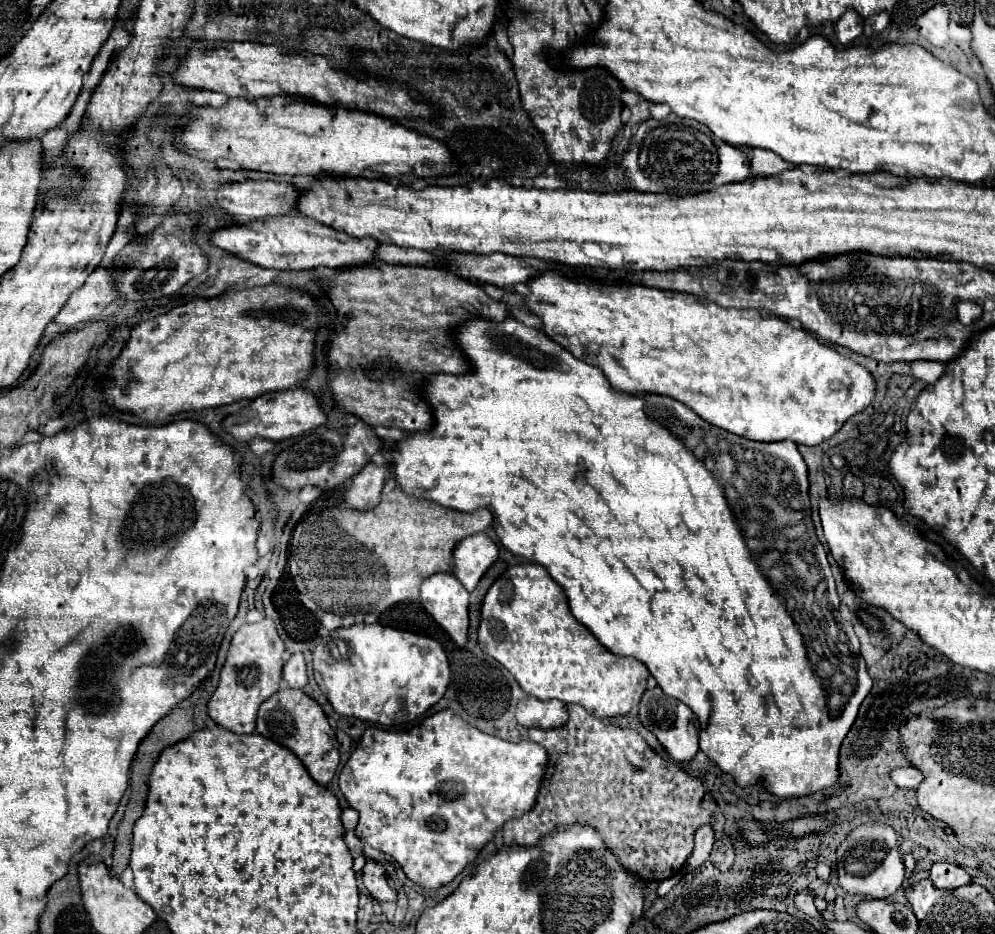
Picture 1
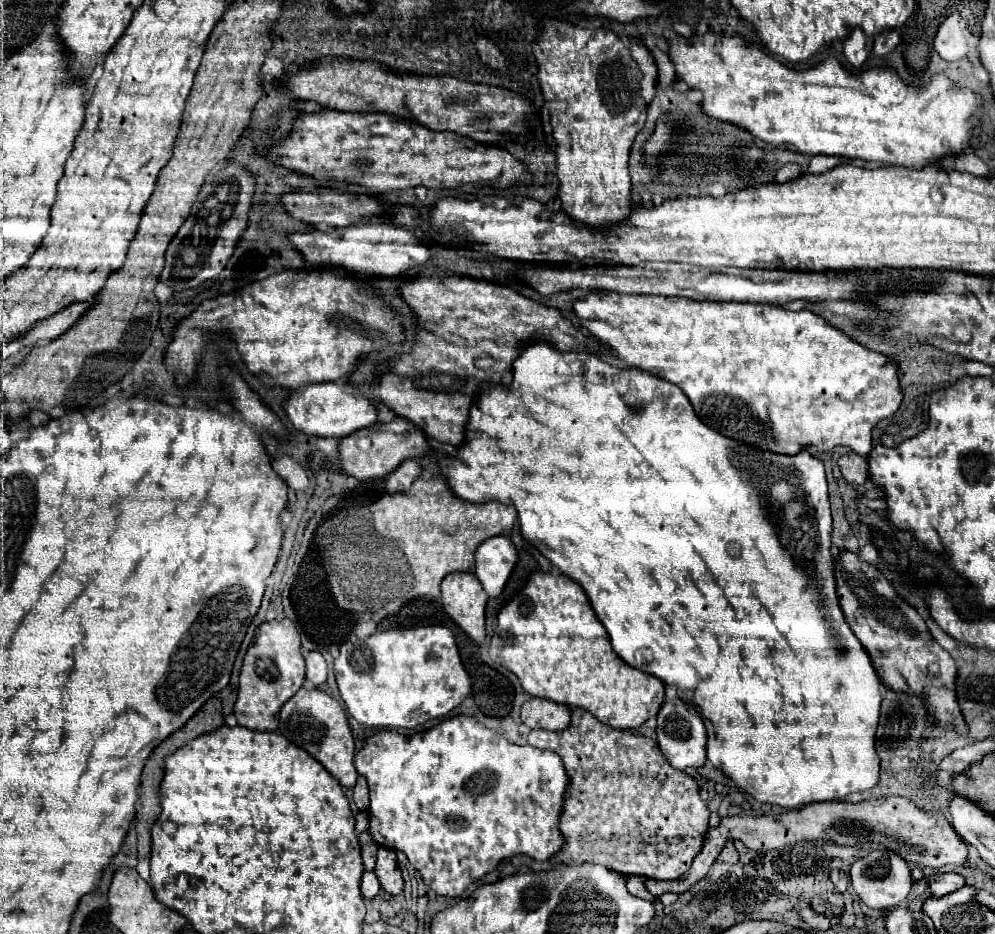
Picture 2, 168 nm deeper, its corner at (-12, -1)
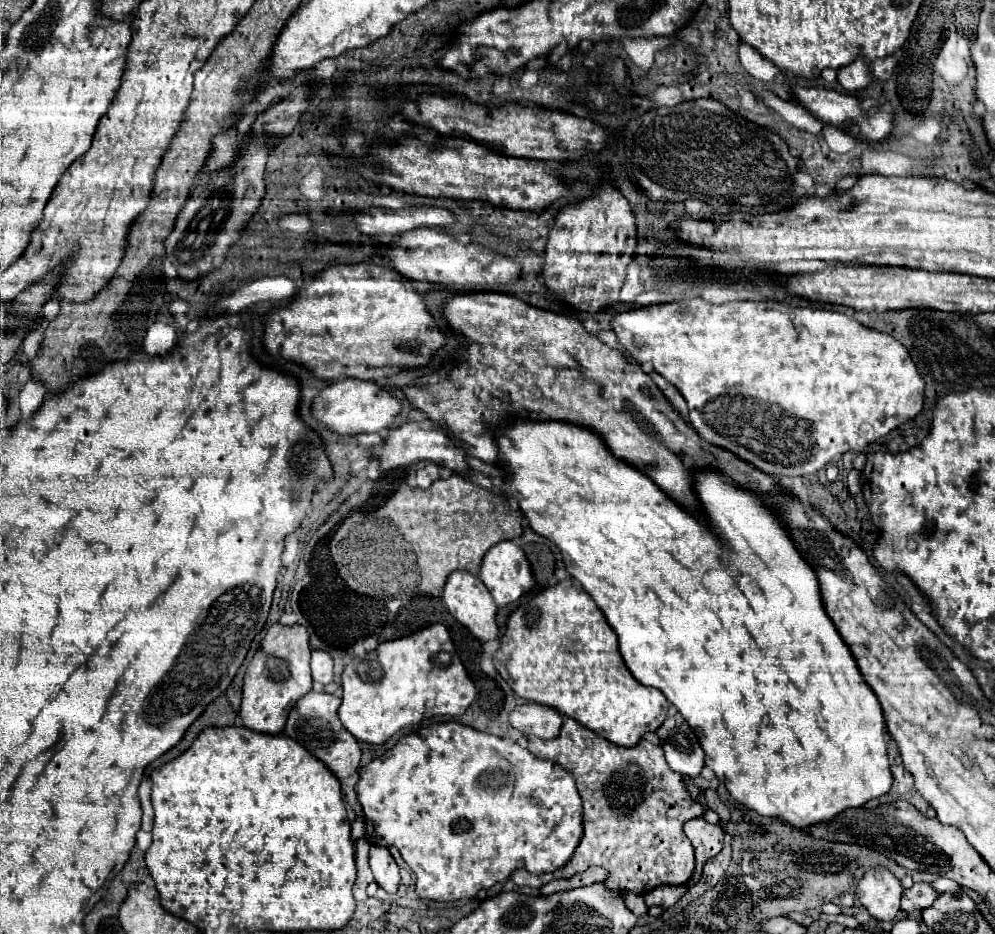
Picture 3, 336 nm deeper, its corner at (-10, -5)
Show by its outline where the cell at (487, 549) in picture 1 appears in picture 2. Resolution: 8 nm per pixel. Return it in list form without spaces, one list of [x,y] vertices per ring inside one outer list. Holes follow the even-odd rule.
[[[508,536],[486,540],[476,550],[476,578],[490,598],[498,598],[516,566],[518,552]]]

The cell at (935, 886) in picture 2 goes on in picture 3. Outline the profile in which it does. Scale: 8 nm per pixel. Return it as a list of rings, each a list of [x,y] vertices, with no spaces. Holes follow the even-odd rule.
[[[916,882],[912,888],[904,890],[902,894],[902,910],[914,912],[924,910],[938,898],[938,892],[928,882]]]

